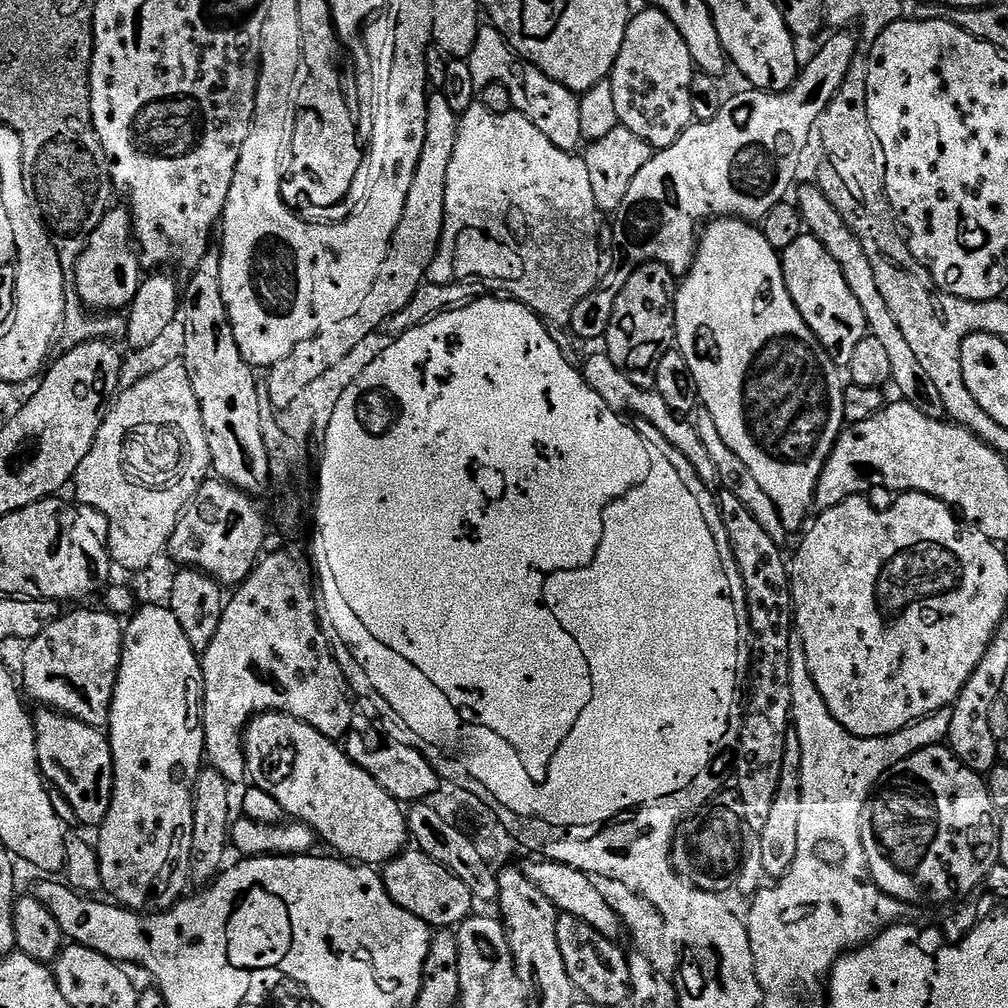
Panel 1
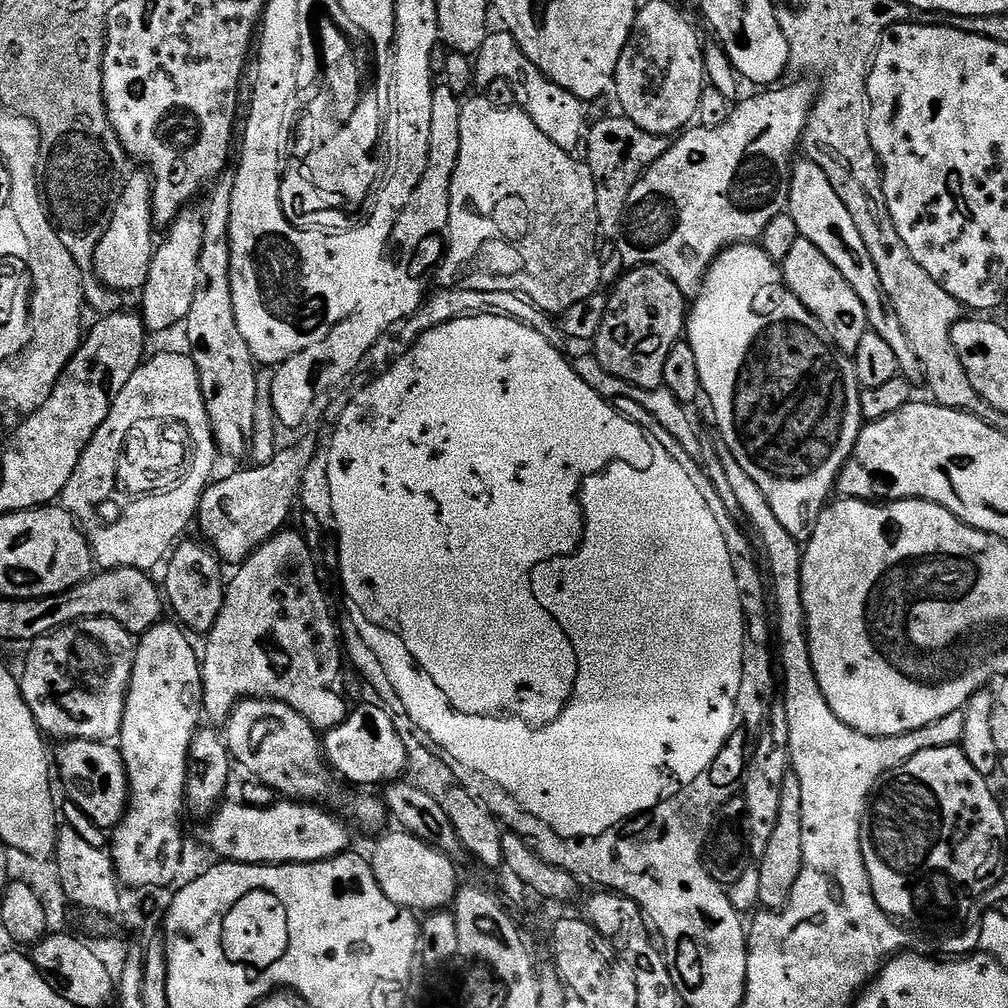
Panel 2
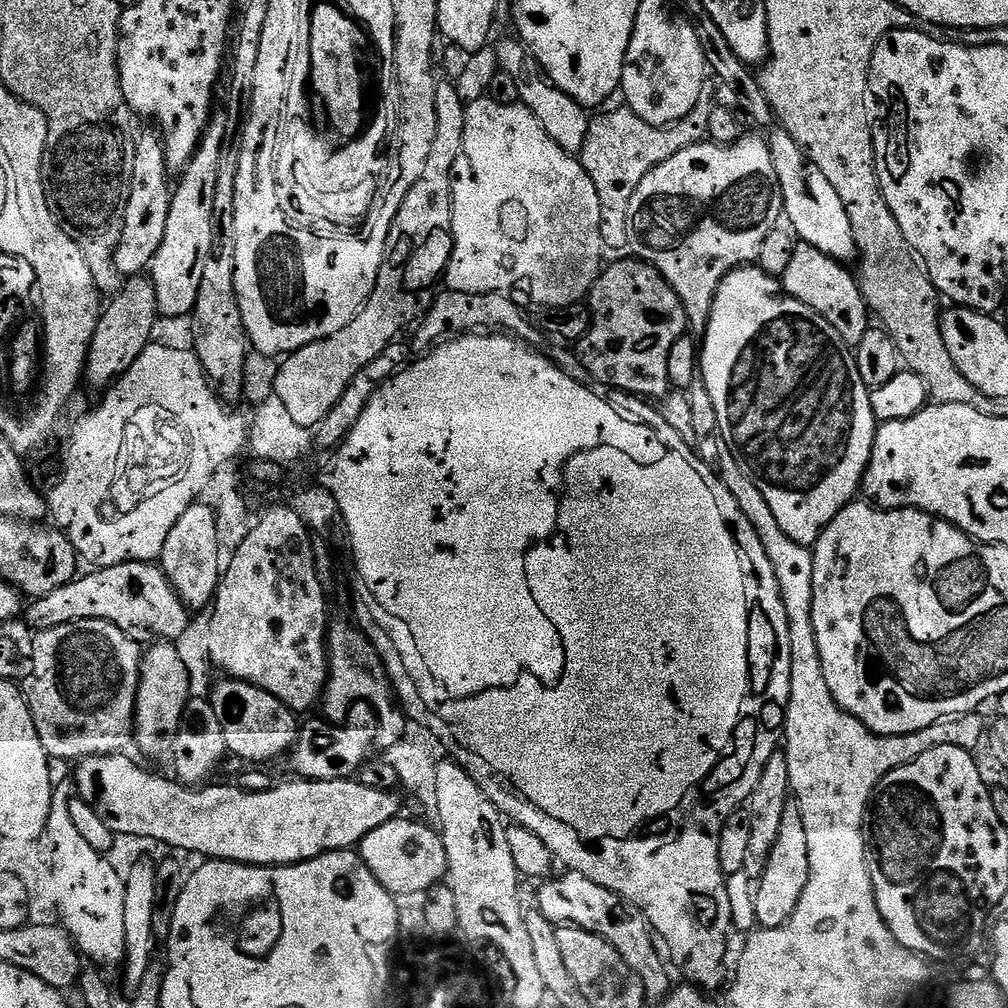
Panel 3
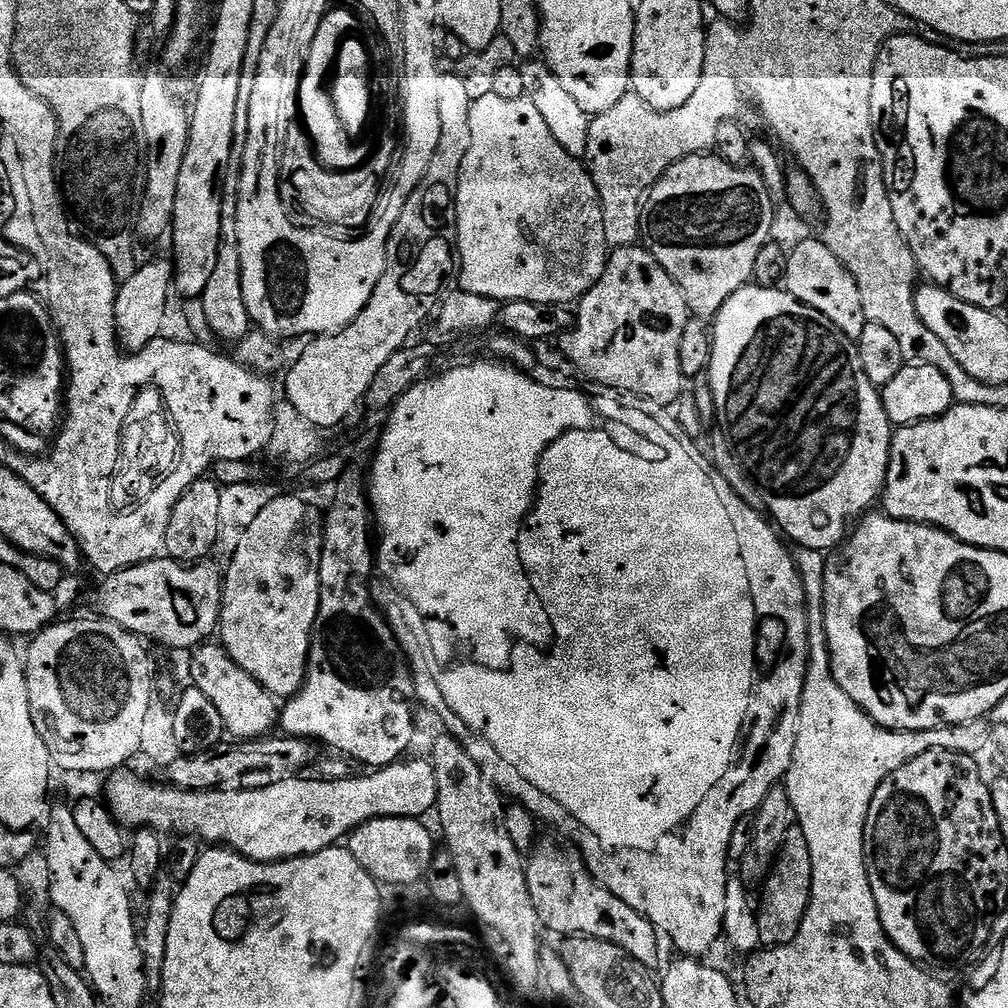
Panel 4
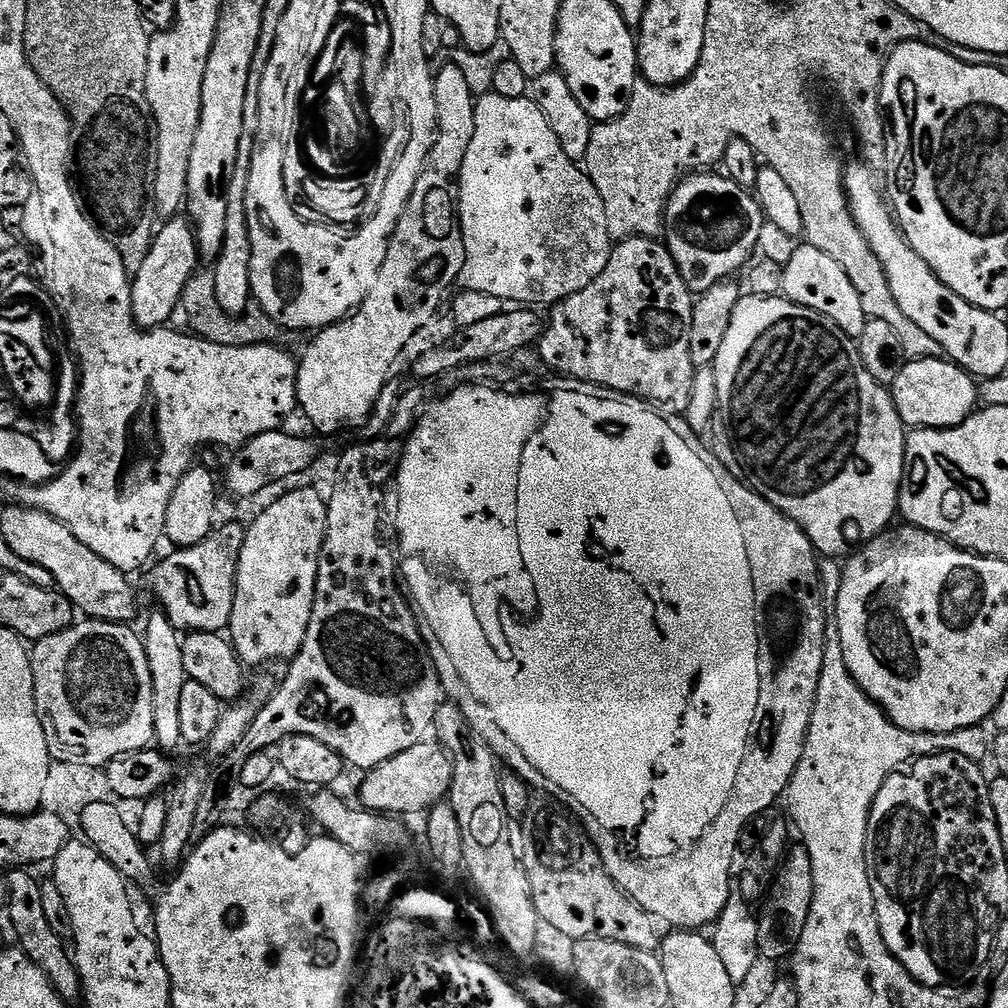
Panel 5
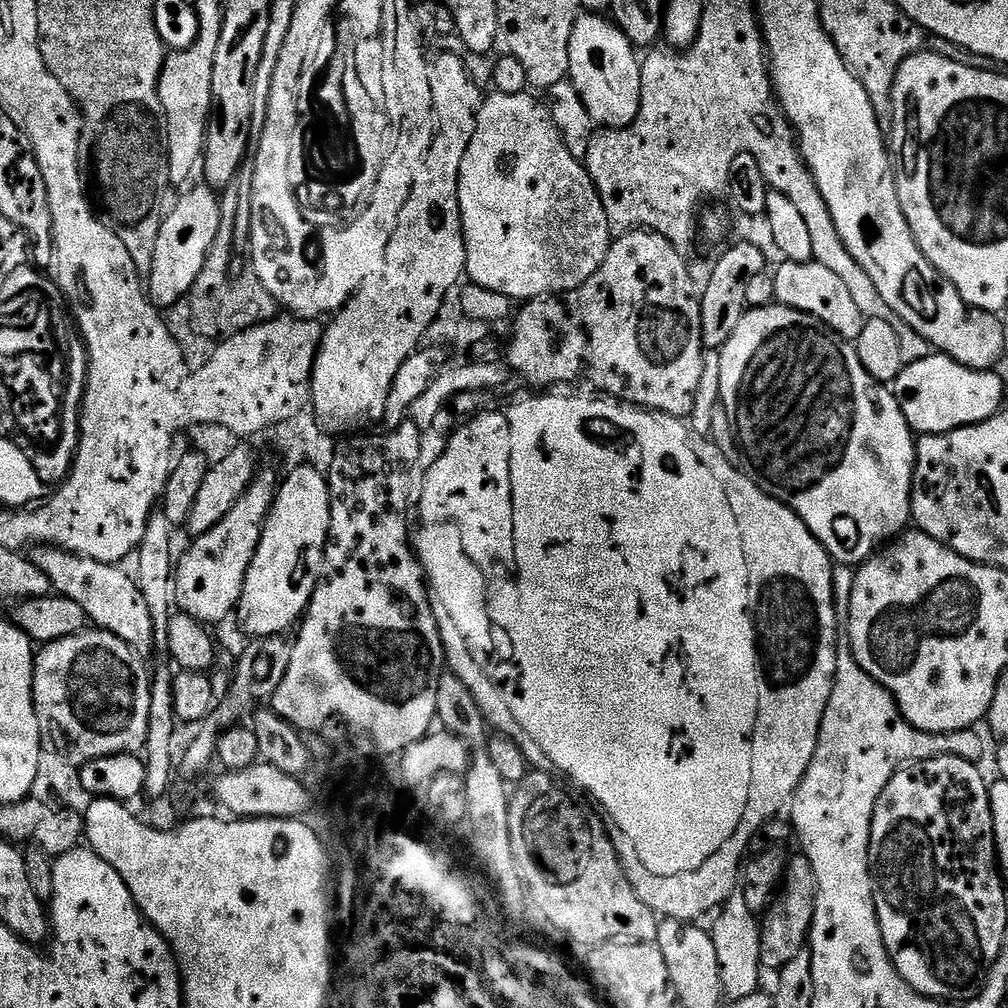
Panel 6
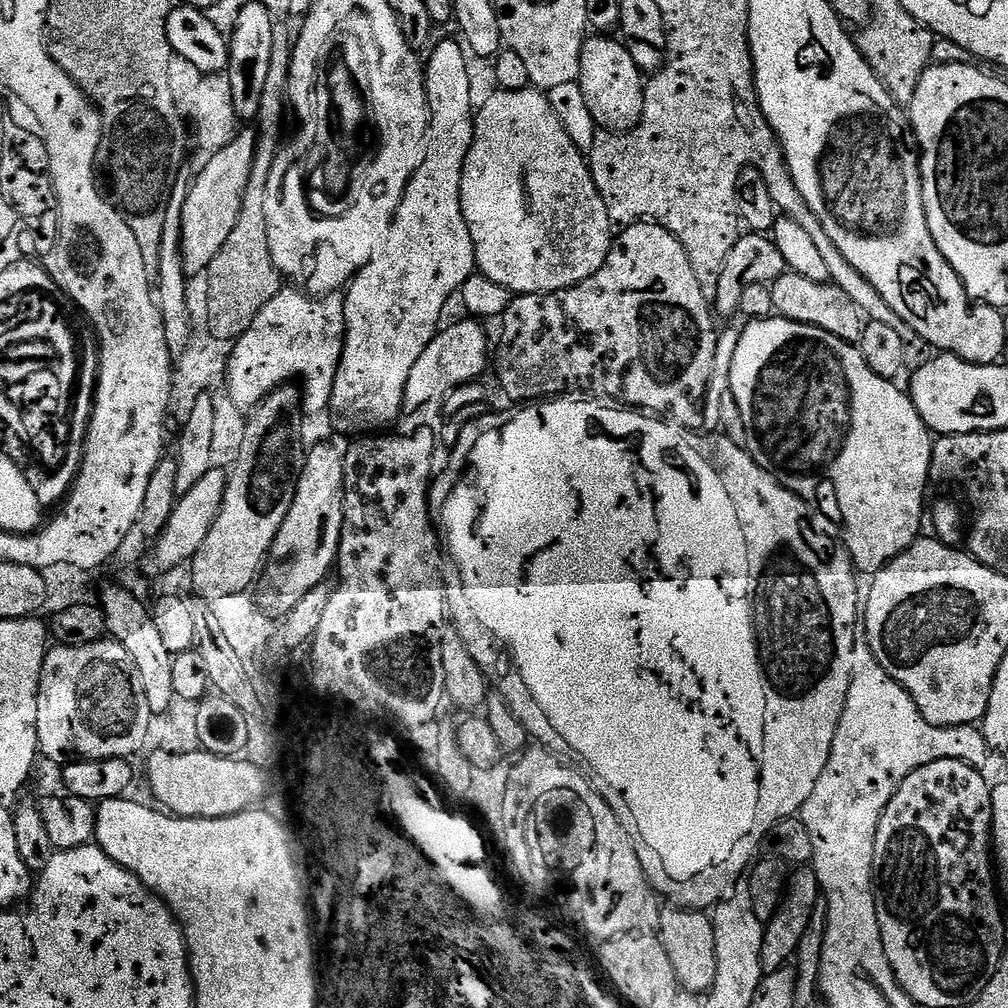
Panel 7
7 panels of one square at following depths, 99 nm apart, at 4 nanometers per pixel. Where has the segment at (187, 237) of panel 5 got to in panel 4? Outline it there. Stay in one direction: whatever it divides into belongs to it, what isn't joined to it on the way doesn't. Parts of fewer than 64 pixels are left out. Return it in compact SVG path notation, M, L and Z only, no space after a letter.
M171 259L141 263L130 279L123 281L116 290L116 338L125 353L141 352L150 342L161 339L162 318L174 292L174 264Z

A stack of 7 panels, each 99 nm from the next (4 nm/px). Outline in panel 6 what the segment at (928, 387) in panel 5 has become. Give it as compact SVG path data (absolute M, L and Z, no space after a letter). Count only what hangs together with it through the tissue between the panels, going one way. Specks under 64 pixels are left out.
M933 354L913 364L905 364L894 382L896 401L900 404L906 422L913 433L937 436L943 432L952 432L955 428L965 428L971 424L980 424L1001 411L1004 400L1004 384L992 370L977 370L960 364L943 354Z

